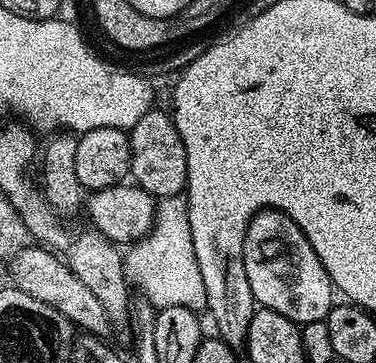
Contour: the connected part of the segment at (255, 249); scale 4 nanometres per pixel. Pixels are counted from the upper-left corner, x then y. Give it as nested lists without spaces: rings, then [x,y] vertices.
[[[264,209],[249,221],[247,231],[243,233],[243,278],[247,280],[252,300],[259,307],[281,313],[281,317],[289,317],[289,321],[300,325],[326,320],[333,306],[333,284],[329,273],[325,273],[325,265],[321,265],[317,253],[313,253],[313,245],[309,245],[302,229],[280,211]]]

